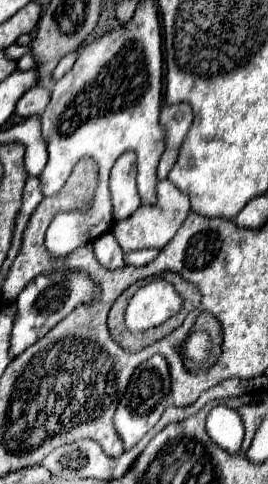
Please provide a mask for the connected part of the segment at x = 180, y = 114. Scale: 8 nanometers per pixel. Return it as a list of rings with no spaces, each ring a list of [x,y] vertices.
[[[174,104],[174,106],[162,106],[160,112],[160,124],[166,132],[166,148],[158,164],[158,178],[164,180],[170,172],[170,168],[176,162],[178,148],[190,128],[192,122],[192,110],[188,104]]]

